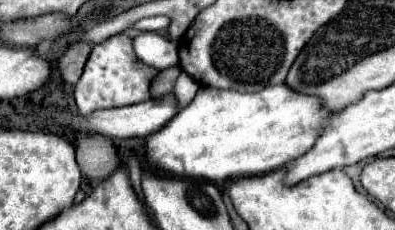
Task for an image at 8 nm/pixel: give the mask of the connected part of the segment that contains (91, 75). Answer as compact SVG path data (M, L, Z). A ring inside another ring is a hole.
M115 34L109 40L97 44L85 64L83 76L75 84L75 102L79 114L89 116L95 110L119 108L149 100L149 82L157 74L155 68L143 64L133 52L133 40L125 34Z

